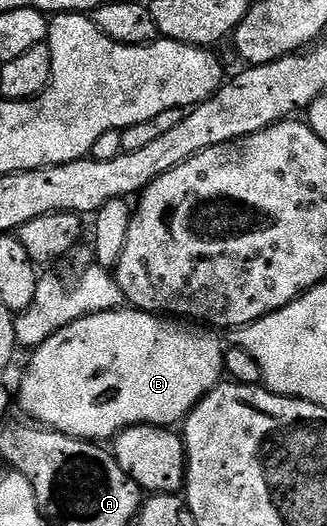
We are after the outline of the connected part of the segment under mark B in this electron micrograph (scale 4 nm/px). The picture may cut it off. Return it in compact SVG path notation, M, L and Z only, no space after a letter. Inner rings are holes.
M120 308L117 310L106 310L85 316L81 320L73 320L65 328L53 332L45 344L34 347L31 363L27 366L27 371L23 374L23 379L19 382L19 398L17 394L17 406L20 406L28 419L34 420L40 427L50 428L68 434L74 438L86 438L88 440L111 440L122 430L129 429L130 426L165 426L174 427L182 423L190 414L193 407L202 400L214 386L220 385L224 381L223 375L223 342L218 338L216 331L211 328L204 328L199 324L188 324L183 320L176 320L171 316L160 316L150 314L144 310L134 308Z

